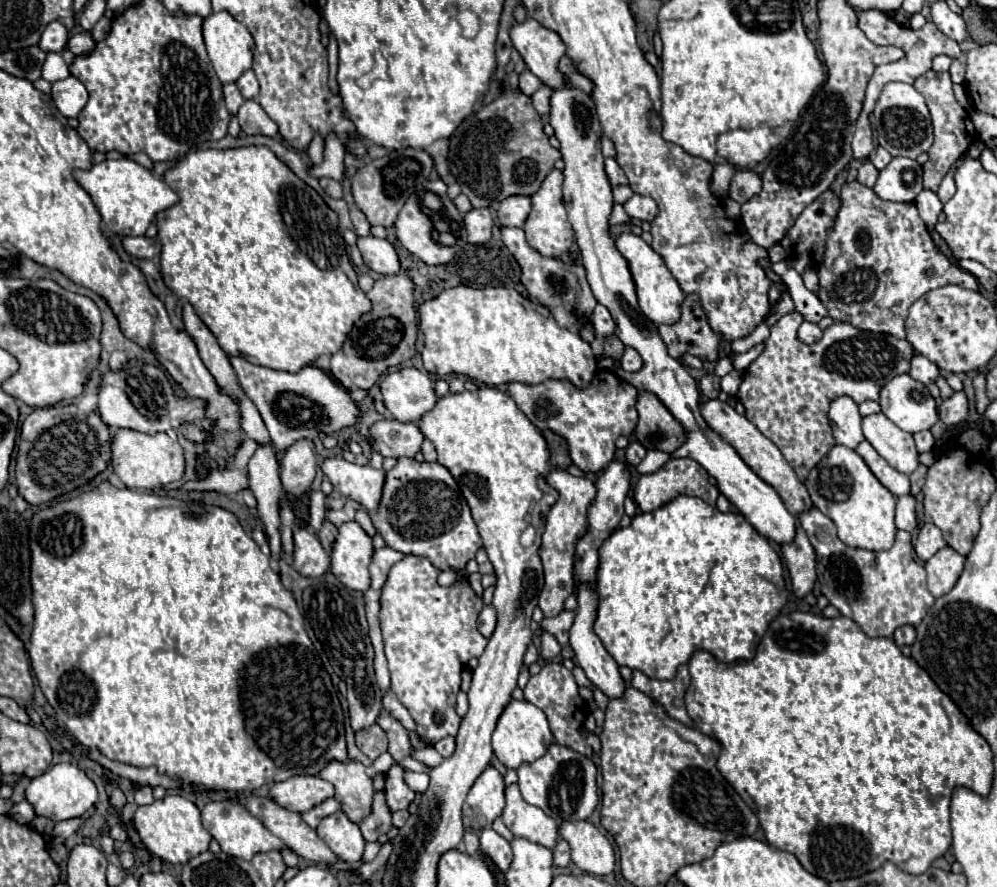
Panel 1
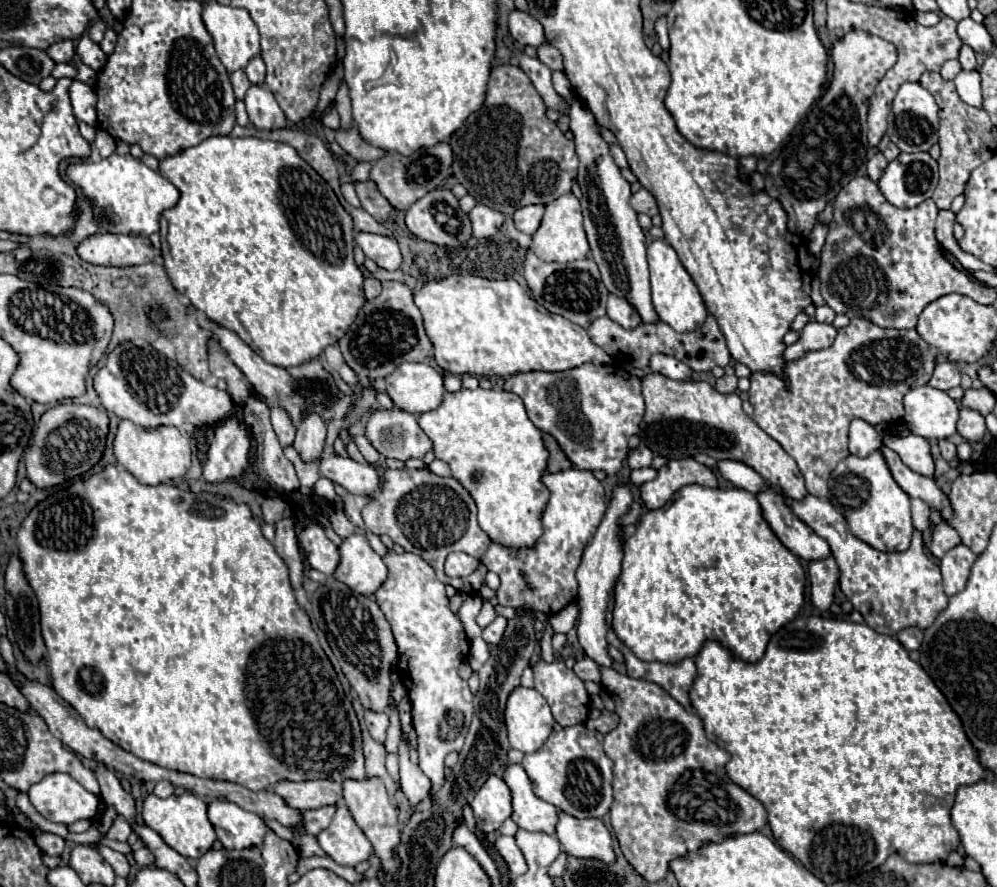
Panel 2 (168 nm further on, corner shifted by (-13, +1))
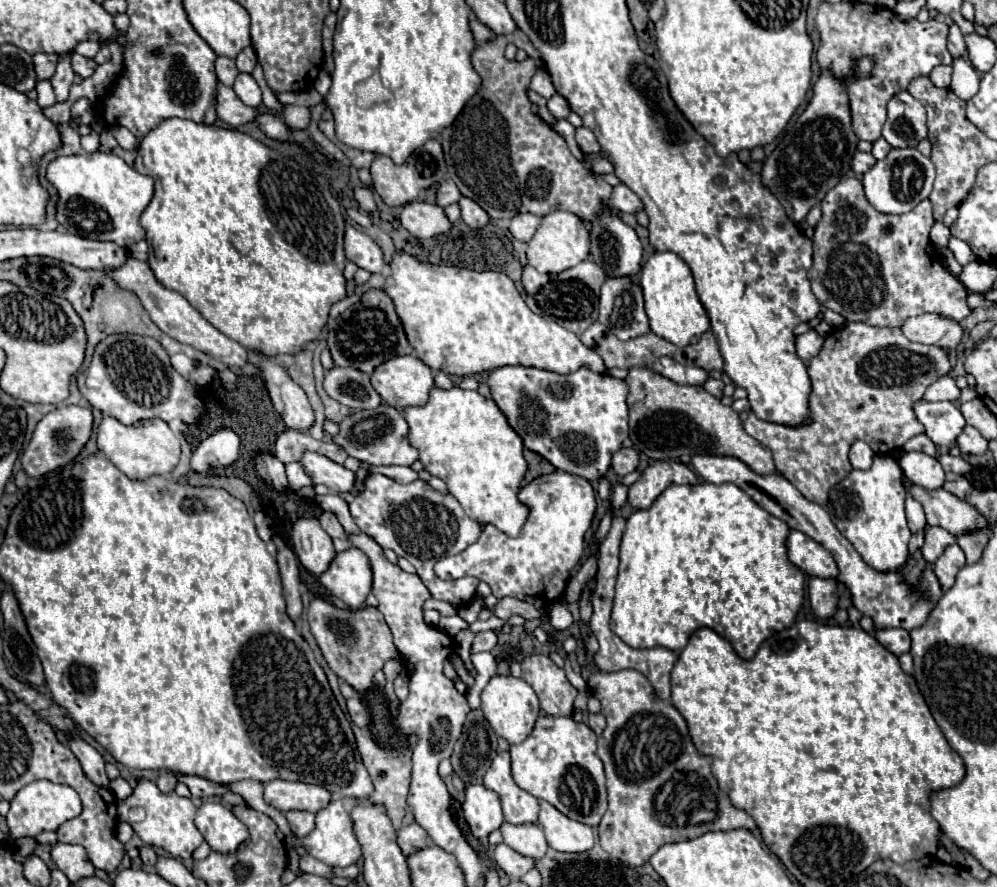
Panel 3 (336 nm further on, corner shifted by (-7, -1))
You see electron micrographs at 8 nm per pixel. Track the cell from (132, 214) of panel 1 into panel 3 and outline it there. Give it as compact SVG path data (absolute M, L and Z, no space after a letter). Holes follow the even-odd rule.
M98 150L92 154L60 156L48 164L46 178L60 194L56 218L68 232L90 240L116 242L124 248L144 240L146 232L140 226L140 214L154 196L154 180L136 172L116 154Z

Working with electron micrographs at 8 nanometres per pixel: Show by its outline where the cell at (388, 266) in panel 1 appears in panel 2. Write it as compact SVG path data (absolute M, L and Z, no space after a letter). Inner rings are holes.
M360 232L354 240L362 248L366 258L372 258L380 268L384 268L384 270L398 270L400 268L402 254L400 254L398 242L394 238Z

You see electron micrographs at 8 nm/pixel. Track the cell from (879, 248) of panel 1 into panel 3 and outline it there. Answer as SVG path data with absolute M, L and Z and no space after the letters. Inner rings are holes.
M858 178L840 180L822 200L822 220L814 228L814 264L808 272L812 292L820 304L828 310L838 312L846 322L864 322L870 326L900 328L904 320L926 312L936 312L954 320L964 320L972 314L966 302L966 288L962 282L948 272L942 264L940 254L930 244L930 228L934 224L930 200L922 200L914 210L892 216L878 212L864 194L864 186Z

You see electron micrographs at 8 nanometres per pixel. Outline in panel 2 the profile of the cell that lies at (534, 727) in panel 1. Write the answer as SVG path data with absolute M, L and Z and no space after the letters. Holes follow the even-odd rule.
M518 686L510 692L504 712L510 746L520 752L534 752L554 726L554 718L546 698L534 688Z

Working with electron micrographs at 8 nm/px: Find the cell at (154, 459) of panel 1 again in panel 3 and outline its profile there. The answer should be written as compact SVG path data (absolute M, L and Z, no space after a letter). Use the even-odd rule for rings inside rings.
M106 416L98 428L98 448L130 480L148 480L148 476L166 476L176 468L180 460L180 440L164 420L144 420L132 426L124 426L116 418Z

